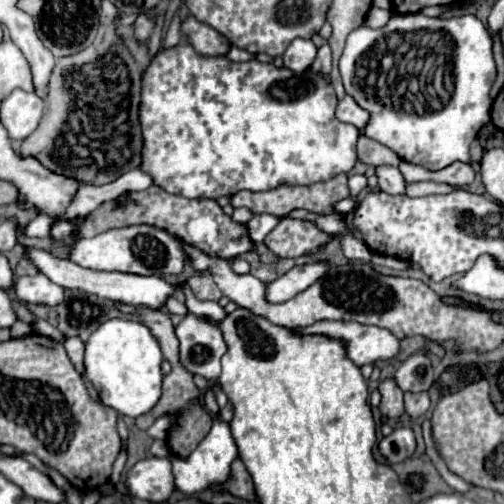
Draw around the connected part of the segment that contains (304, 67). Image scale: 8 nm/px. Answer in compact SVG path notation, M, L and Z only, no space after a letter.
M294 39L282 55L284 67L288 67L296 73L308 71L310 65L314 63L314 57L316 57L316 45L306 39Z

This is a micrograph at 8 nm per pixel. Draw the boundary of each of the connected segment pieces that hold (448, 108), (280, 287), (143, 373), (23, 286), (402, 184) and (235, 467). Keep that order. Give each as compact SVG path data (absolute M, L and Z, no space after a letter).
M420 13L392 15L382 29L362 25L348 35L340 57L340 75L346 93L370 113L364 135L382 141L400 159L436 171L452 161L470 161L470 143L480 127L490 121L490 87L496 79L492 35L474 15L452 19L432 19Z
M314 261L306 265L296 265L276 281L268 285L268 301L282 303L292 299L296 293L308 289L330 269L328 261Z
M110 319L102 323L86 341L86 375L98 389L106 407L112 407L120 415L138 417L148 413L162 393L162 351L150 329L140 321Z
M42 273L34 277L18 277L14 283L14 293L24 303L42 303L50 307L58 305L64 299L64 289Z
M390 165L376 167L376 175L378 175L378 187L382 191L386 191L390 195L404 195L406 193L406 179L398 171L398 167L390 167Z
M236 459L236 461L232 463L232 475L230 475L230 479L228 479L226 483L222 483L222 485L214 485L212 489L214 489L214 491L226 489L226 491L230 491L232 495L244 497L244 499L252 499L252 497L254 497L252 477L250 477L250 473L246 471L246 467L244 467L244 463L242 463L240 459Z

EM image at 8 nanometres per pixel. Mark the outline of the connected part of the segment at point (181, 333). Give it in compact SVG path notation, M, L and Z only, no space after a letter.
M186 315L176 327L180 341L180 365L188 373L198 373L208 381L220 377L220 357L226 353L226 345L218 327L196 315Z

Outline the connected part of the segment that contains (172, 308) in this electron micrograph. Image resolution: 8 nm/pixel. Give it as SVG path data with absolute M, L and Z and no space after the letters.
M168 297L164 309L166 309L168 313L174 313L174 315L186 315L186 313L188 313L182 297L180 297L180 299L178 299L178 297Z

